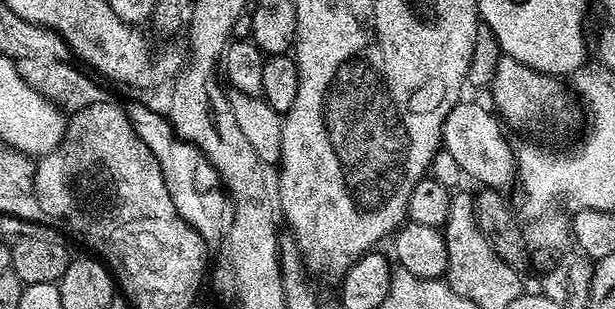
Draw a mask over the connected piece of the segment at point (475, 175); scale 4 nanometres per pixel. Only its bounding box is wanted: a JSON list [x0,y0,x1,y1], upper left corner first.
[442,99,517,191]

